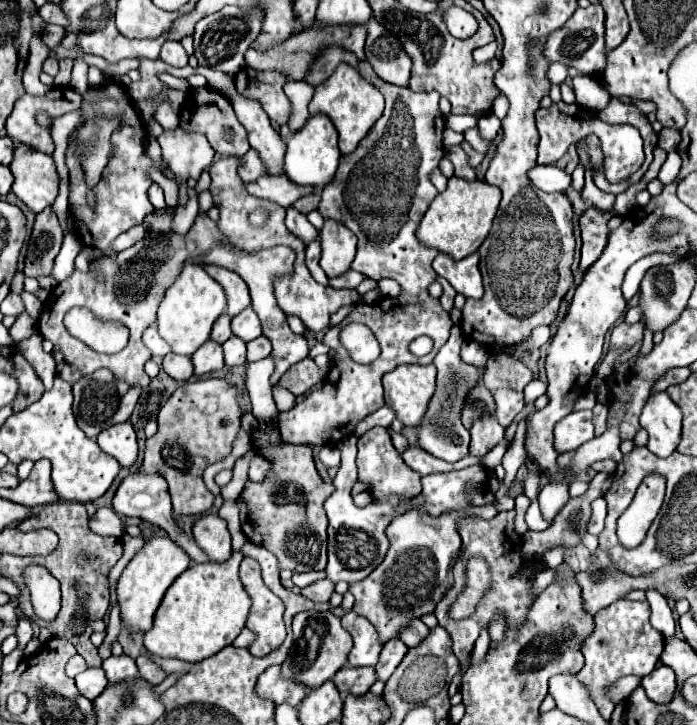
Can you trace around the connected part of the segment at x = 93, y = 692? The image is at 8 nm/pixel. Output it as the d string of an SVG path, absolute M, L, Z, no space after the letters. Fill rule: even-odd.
M88 668L76 676L76 686L82 696L86 696L88 700L94 700L104 692L104 688L108 686L108 680L102 668Z

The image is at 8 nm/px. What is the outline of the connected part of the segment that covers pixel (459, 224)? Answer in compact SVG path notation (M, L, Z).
M452 176L448 180L446 190L432 200L428 212L420 222L420 228L416 230L416 236L424 246L436 248L438 252L452 256L454 260L462 260L468 254L474 254L488 236L498 204L500 190L496 186L490 186L480 180L468 182L464 178Z

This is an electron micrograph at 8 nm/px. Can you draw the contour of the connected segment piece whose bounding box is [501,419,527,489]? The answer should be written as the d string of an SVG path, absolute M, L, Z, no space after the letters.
M522 419L517 426L517 430L511 445L502 458L502 466L505 470L504 486L509 489L513 486L516 473L521 465L525 464L527 453L524 448L525 433L527 430L526 419Z

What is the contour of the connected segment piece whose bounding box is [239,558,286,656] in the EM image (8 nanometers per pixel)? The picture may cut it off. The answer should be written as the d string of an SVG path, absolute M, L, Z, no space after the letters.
M244 558L240 562L240 580L244 590L248 592L252 600L252 608L246 618L246 626L258 634L256 642L248 648L254 656L264 656L272 650L276 650L284 636L284 604L278 596L274 596L260 576L260 566L252 558Z

